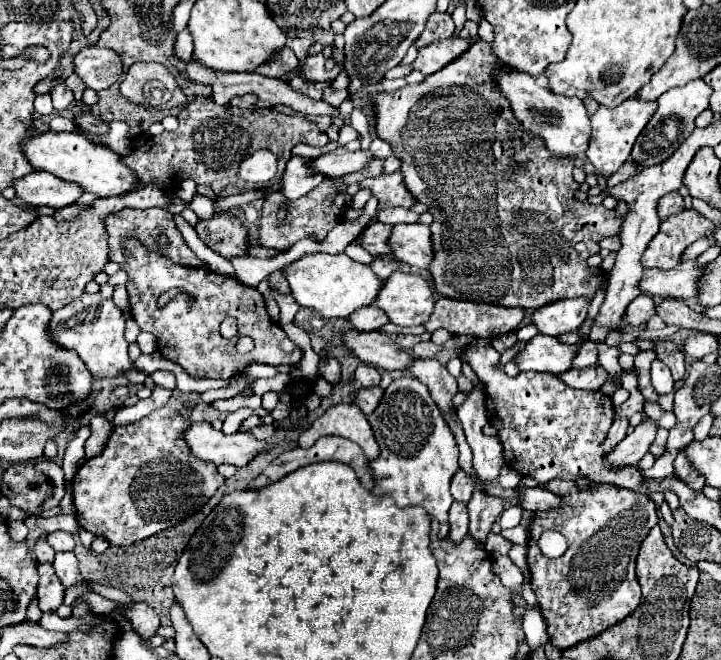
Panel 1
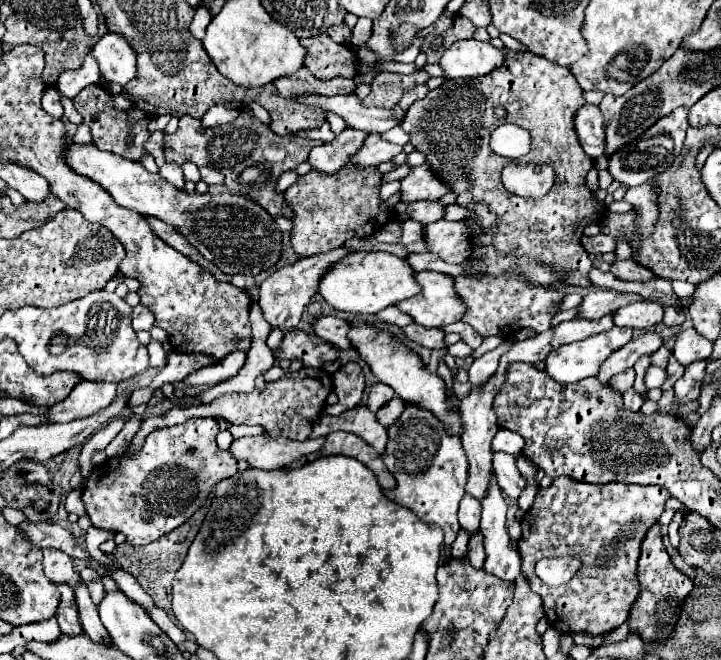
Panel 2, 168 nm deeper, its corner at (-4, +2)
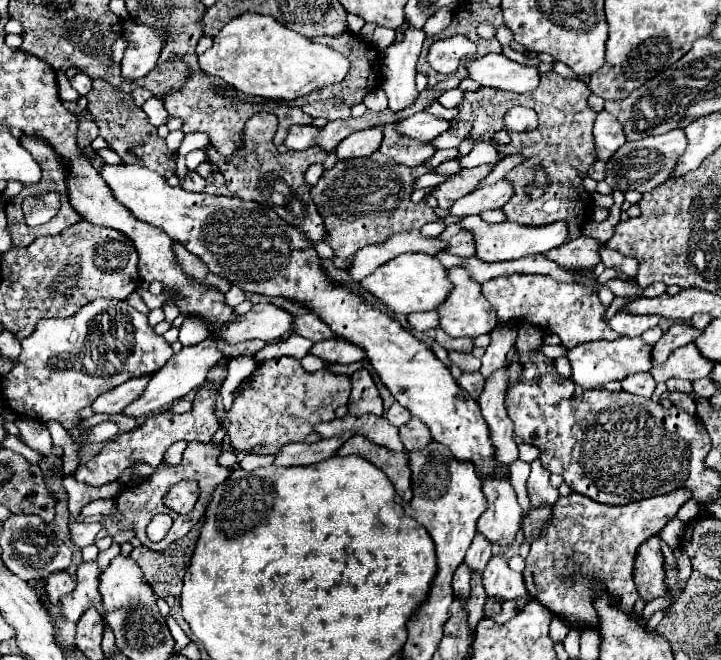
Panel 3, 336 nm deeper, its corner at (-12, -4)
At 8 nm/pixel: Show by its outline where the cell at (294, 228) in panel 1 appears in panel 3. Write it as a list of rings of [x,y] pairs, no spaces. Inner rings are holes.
[[[374,152],[372,156],[366,158],[336,162],[332,170],[326,170],[326,174],[322,174],[318,184],[310,190],[310,196],[324,220],[326,226],[324,242],[334,250],[332,262],[336,264],[336,268],[348,266],[348,258],[352,258],[352,254],[362,246],[382,242],[392,234],[410,232],[424,226],[426,222],[438,220],[438,216],[424,200],[420,204],[410,202],[410,194],[414,192],[412,184],[414,176],[410,174],[410,168],[400,166],[390,158],[384,158],[384,154],[380,152]]]

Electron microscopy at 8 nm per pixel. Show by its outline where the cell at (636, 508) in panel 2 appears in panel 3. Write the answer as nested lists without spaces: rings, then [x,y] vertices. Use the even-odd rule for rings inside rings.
[[[674,490],[664,496],[652,496],[624,506],[602,504],[578,492],[572,492],[566,498],[560,496],[552,506],[552,520],[532,542],[526,556],[524,582],[528,594],[572,628],[598,628],[592,584],[602,584],[616,600],[616,606],[630,614],[640,598],[632,576],[636,550],[650,536],[656,536],[686,500],[690,500],[688,490]],[[568,574],[576,574],[574,586],[560,582],[560,578]]]

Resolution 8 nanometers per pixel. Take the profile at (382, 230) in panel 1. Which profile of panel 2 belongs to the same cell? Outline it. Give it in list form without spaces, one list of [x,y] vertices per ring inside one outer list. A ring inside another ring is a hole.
[[[414,220],[402,222],[400,244],[404,244],[410,252],[426,252],[428,244],[424,244],[424,226],[420,222],[414,222]]]

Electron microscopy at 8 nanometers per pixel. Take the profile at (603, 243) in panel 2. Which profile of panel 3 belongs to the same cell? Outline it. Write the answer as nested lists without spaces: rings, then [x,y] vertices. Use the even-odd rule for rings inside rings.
[[[580,236],[566,246],[548,250],[546,258],[552,258],[560,266],[570,266],[570,268],[584,268],[594,270],[600,264],[600,246],[604,246],[600,240],[590,238],[590,236]]]

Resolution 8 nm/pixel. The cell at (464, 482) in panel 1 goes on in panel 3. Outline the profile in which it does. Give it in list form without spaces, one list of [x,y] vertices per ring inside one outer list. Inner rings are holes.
[[[476,532],[472,544],[470,544],[468,552],[466,552],[468,566],[472,570],[476,570],[476,572],[482,572],[490,556],[492,556],[492,542],[488,538],[484,538],[480,532]]]

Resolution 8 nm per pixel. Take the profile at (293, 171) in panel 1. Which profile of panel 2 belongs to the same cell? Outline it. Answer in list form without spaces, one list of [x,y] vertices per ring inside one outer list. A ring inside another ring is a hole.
[[[344,128],[330,144],[312,148],[308,162],[312,164],[314,170],[326,172],[326,174],[336,174],[342,166],[348,164],[352,154],[356,154],[360,150],[366,136],[368,136],[366,132]]]

